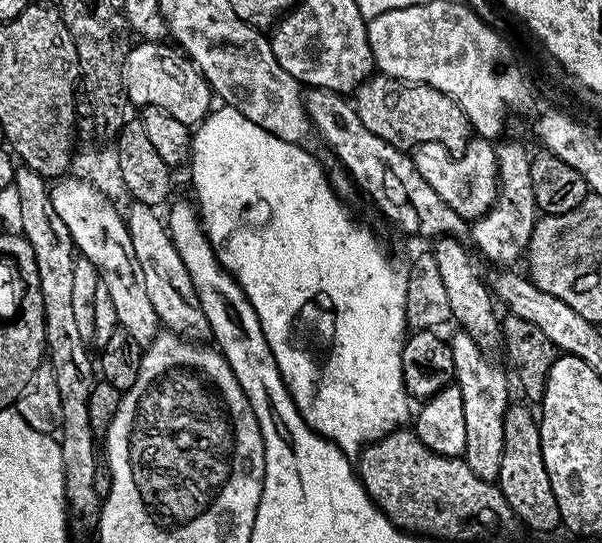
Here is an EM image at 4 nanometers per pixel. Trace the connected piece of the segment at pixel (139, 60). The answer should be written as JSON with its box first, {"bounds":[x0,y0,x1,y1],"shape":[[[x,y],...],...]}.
{"bounds":[126,40,212,128],"shape":[[[142,40],[131,45],[126,61],[126,91],[135,107],[157,106],[194,128],[212,109],[212,91],[198,67],[173,45],[161,46],[158,40]]]}

